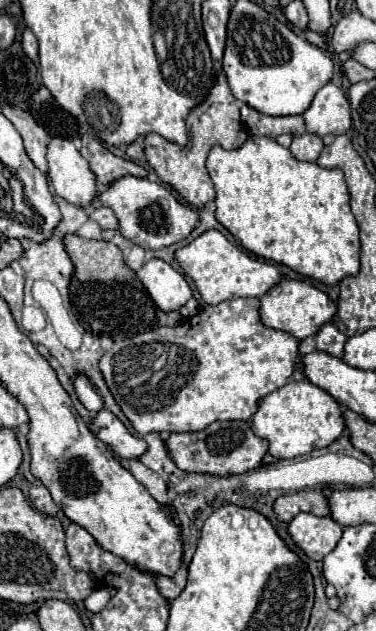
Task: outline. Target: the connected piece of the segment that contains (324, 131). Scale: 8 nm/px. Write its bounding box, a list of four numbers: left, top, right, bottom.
[302,83,352,135]

